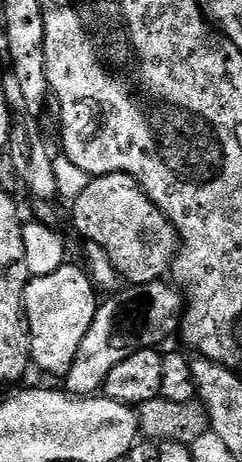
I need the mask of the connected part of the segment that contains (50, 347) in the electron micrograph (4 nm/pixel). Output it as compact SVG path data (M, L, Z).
M66 265L55 269L55 273L34 275L26 285L24 317L29 323L31 337L30 357L32 366L46 371L49 375L64 377L75 361L75 353L79 353L79 345L83 345L83 337L87 337L87 329L91 329L91 321L95 317L99 306L98 292L95 284L89 278L88 270L84 266L72 267Z

